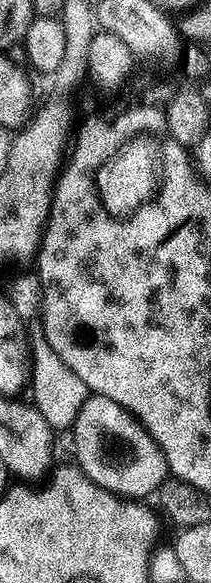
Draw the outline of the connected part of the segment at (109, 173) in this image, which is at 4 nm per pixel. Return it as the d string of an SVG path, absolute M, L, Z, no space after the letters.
M148 134L129 137L96 171L97 199L109 216L131 217L149 205L159 193L163 179L163 153L161 144L155 140Z

